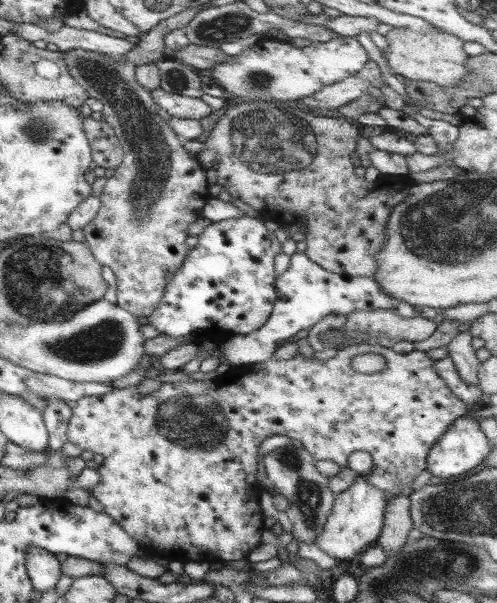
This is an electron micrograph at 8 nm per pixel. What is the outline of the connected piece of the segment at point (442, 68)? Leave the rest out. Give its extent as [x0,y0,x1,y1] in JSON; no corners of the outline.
[382,27,467,88]

